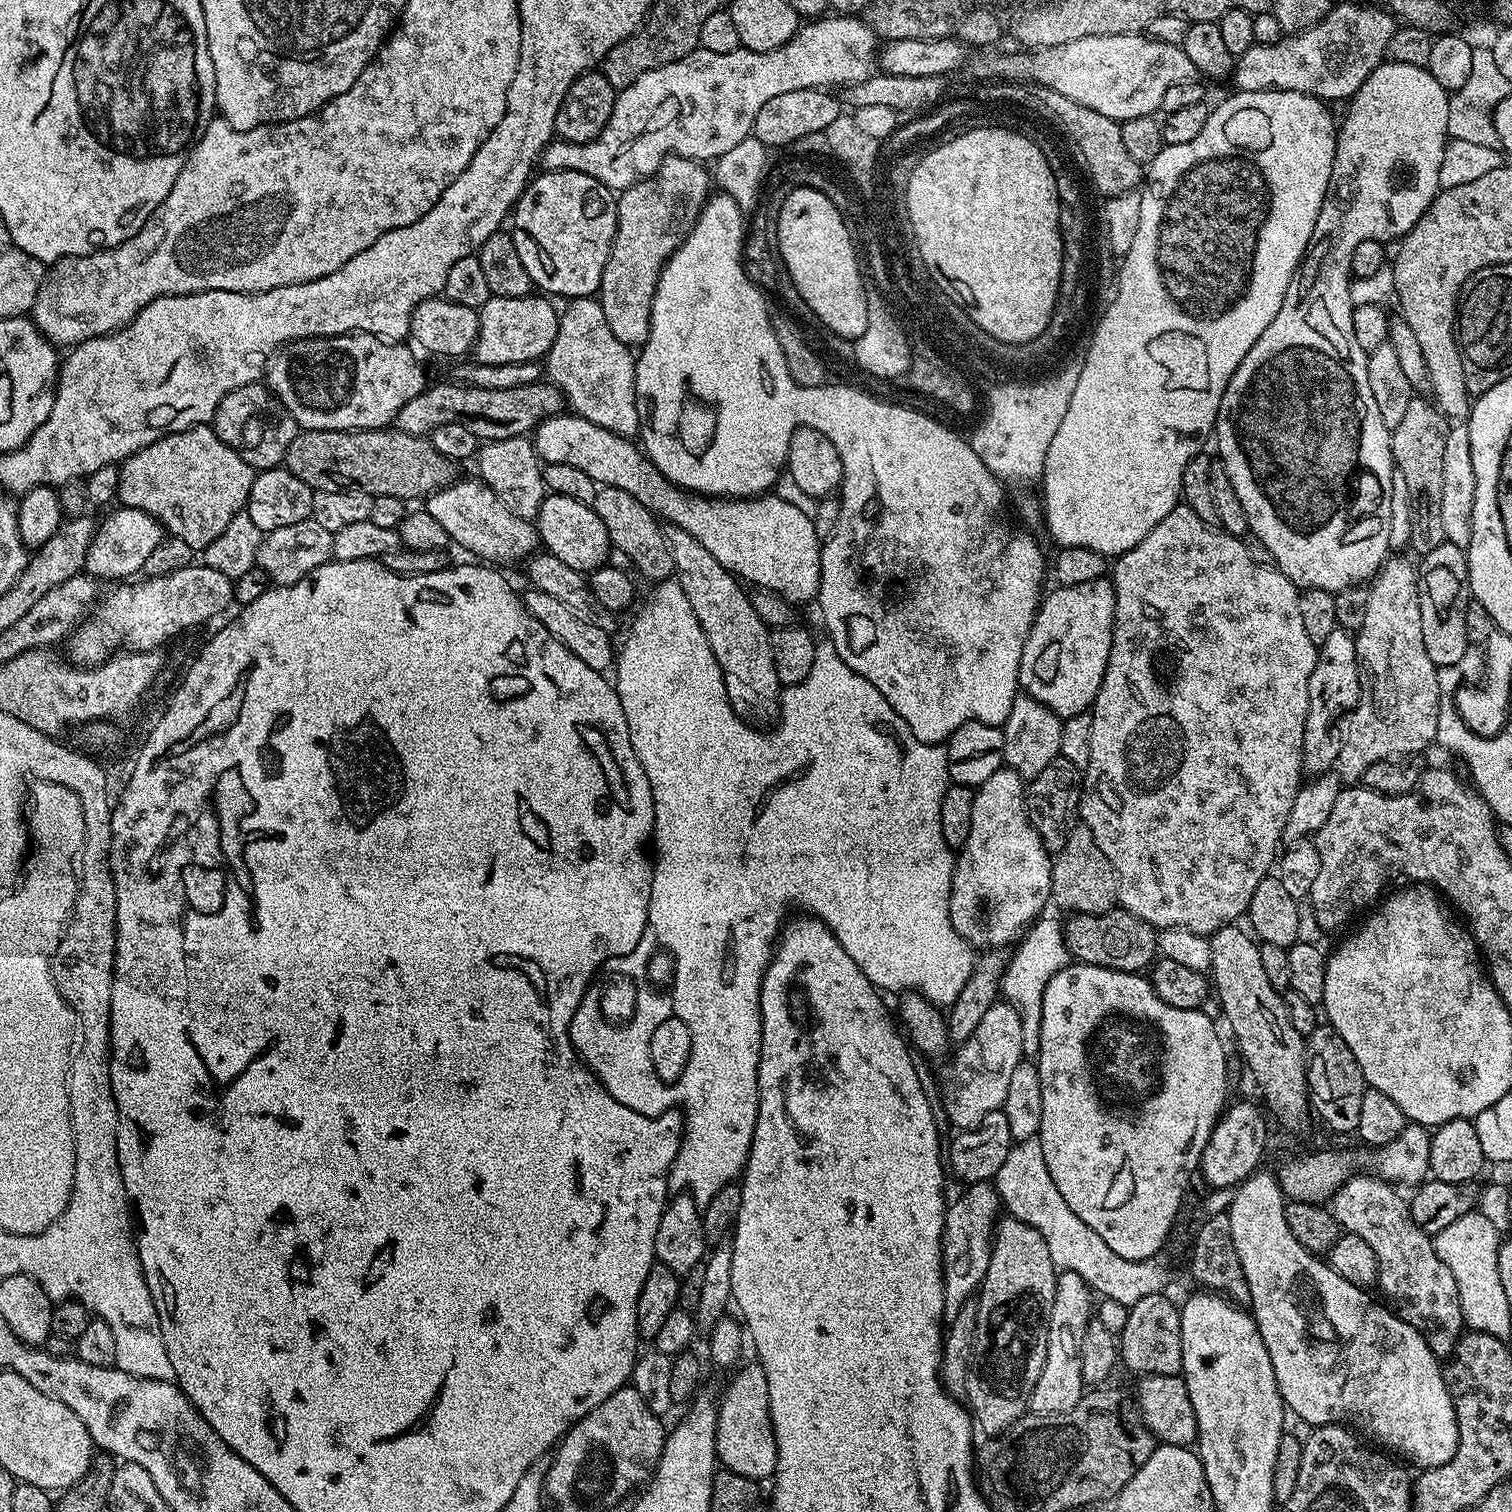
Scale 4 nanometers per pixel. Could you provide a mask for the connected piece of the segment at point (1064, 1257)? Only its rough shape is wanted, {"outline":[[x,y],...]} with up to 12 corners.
{"outline":[[1039,1139],[1013,1143],[994,1183],[1046,1238],[1057,1270],[1130,1306],[1152,1268],[1114,1254],[1058,1194]]}

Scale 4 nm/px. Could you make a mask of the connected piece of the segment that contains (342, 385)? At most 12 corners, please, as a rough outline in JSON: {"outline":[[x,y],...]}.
{"outline":[[294,340],[266,387],[304,430],[383,428],[426,387],[400,342]]}

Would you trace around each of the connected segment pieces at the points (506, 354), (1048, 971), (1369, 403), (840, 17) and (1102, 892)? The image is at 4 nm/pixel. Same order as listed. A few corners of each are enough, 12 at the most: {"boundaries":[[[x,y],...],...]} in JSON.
{"boundaries":[[[540,294],[478,309],[475,363],[547,357],[560,325]],[[1039,917],[1007,961],[1003,997],[1024,1056],[1041,1046],[1042,998],[1072,957],[1059,919]],[[1379,64],[1214,444],[1303,590],[1390,555],[1350,254],[1441,191],[1449,93]],[[828,14],[778,50],[698,47],[616,93],[545,169],[613,190],[714,162],[778,94],[866,82],[878,37]],[[1078,822],[1052,862],[1051,903],[1097,916],[1118,904],[1116,872]]]}

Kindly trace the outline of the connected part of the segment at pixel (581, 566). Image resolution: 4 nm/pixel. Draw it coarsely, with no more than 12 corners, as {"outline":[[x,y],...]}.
{"outline":[[545,495],[535,518],[547,555],[591,574],[609,563],[591,504]]}

